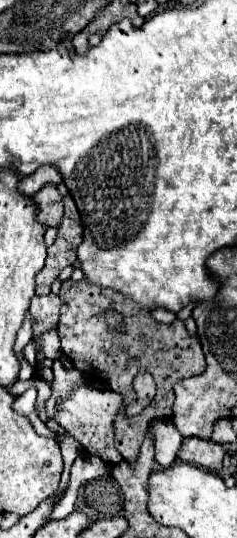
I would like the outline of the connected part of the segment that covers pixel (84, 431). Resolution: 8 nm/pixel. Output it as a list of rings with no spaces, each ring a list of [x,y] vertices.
[[[77,386],[73,396],[67,400],[59,400],[55,420],[65,426],[87,450],[87,454],[99,456],[109,466],[121,462],[121,454],[115,448],[115,416],[123,408],[123,398],[111,390],[95,390],[91,386]]]

